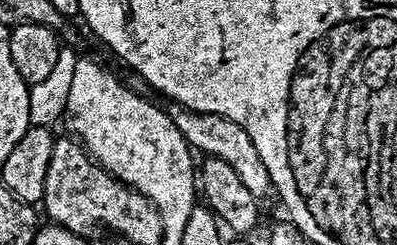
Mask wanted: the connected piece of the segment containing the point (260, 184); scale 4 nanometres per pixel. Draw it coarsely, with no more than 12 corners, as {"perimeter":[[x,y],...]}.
{"perimeter":[[184,105],[166,111],[192,150],[225,159],[253,196],[272,192],[249,131]]}

